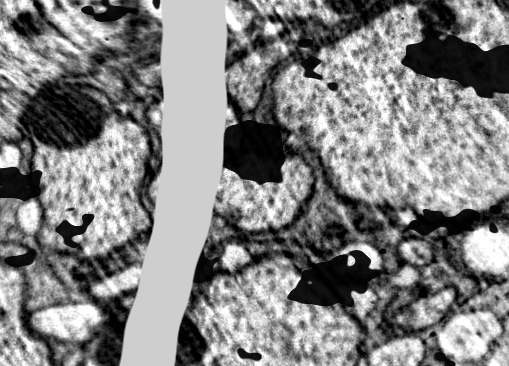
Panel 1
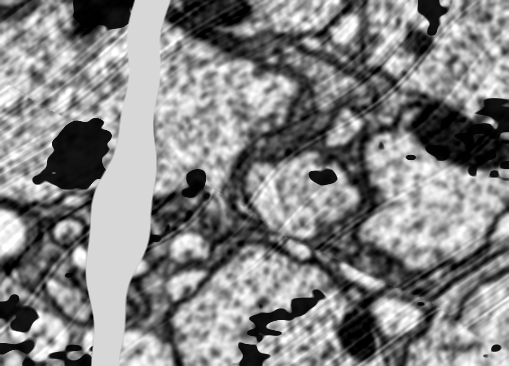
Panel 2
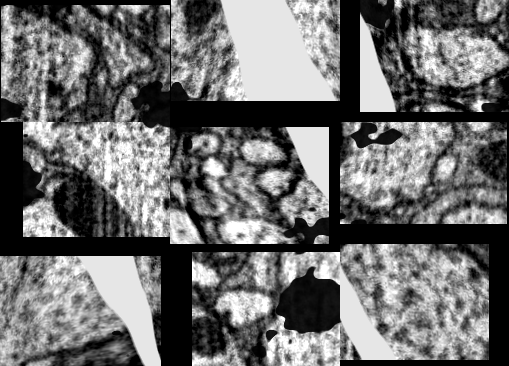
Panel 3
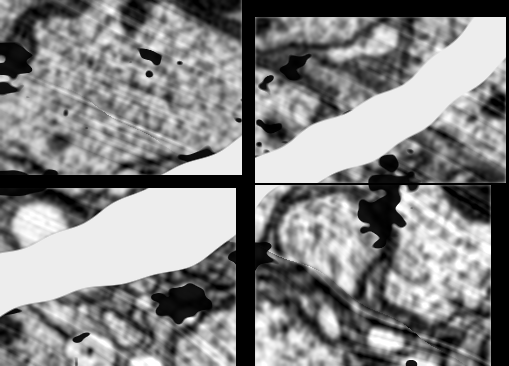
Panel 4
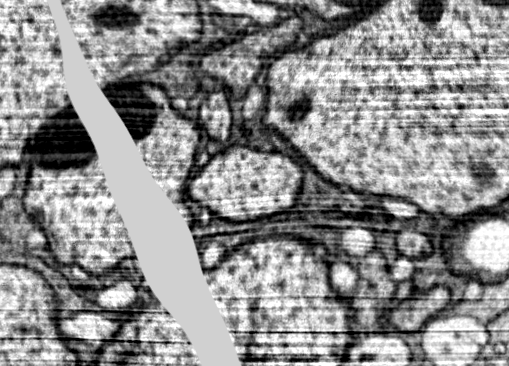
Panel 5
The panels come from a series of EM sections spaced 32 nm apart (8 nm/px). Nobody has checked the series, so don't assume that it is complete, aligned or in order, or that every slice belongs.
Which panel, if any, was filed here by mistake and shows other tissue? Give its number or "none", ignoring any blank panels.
none

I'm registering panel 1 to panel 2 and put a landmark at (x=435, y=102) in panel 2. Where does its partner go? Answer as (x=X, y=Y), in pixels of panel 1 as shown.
(x=57, y=81)

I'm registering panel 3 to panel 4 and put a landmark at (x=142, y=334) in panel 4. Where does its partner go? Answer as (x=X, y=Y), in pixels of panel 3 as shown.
(x=224, y=202)

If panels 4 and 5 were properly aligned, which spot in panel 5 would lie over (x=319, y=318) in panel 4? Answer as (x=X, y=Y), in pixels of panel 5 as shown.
(x=222, y=248)

